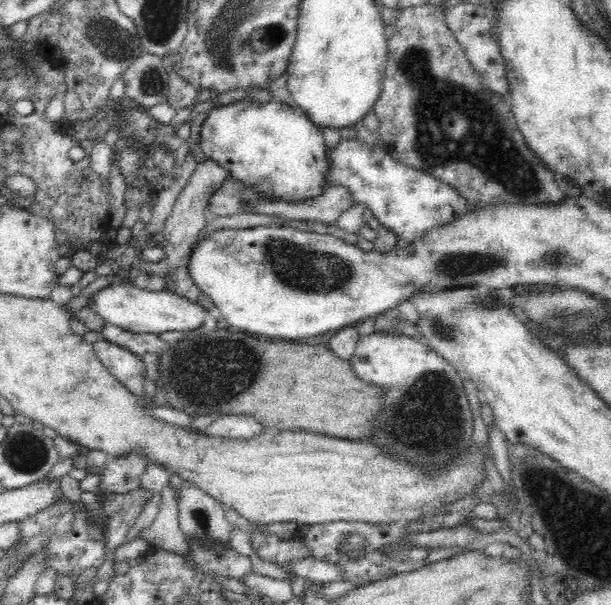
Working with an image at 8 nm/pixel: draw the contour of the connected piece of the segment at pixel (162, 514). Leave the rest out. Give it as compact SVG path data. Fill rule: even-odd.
M170 483L165 485L160 501L160 508L154 523L141 531L141 537L147 543L155 541L155 544L159 544L163 550L179 555L188 554L190 547L185 541L185 534L178 522L178 490Z

